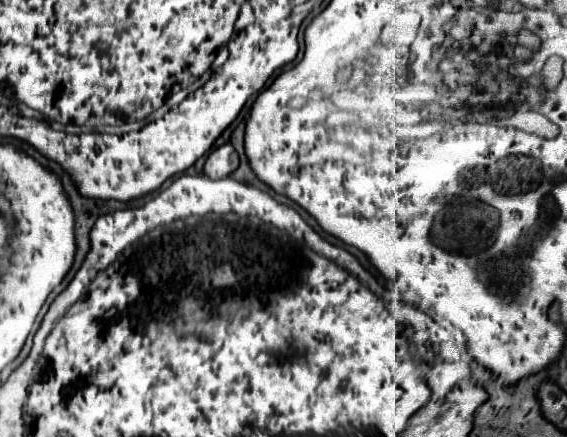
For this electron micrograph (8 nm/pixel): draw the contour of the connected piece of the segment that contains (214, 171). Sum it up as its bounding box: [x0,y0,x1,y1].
[205,144,239,180]

